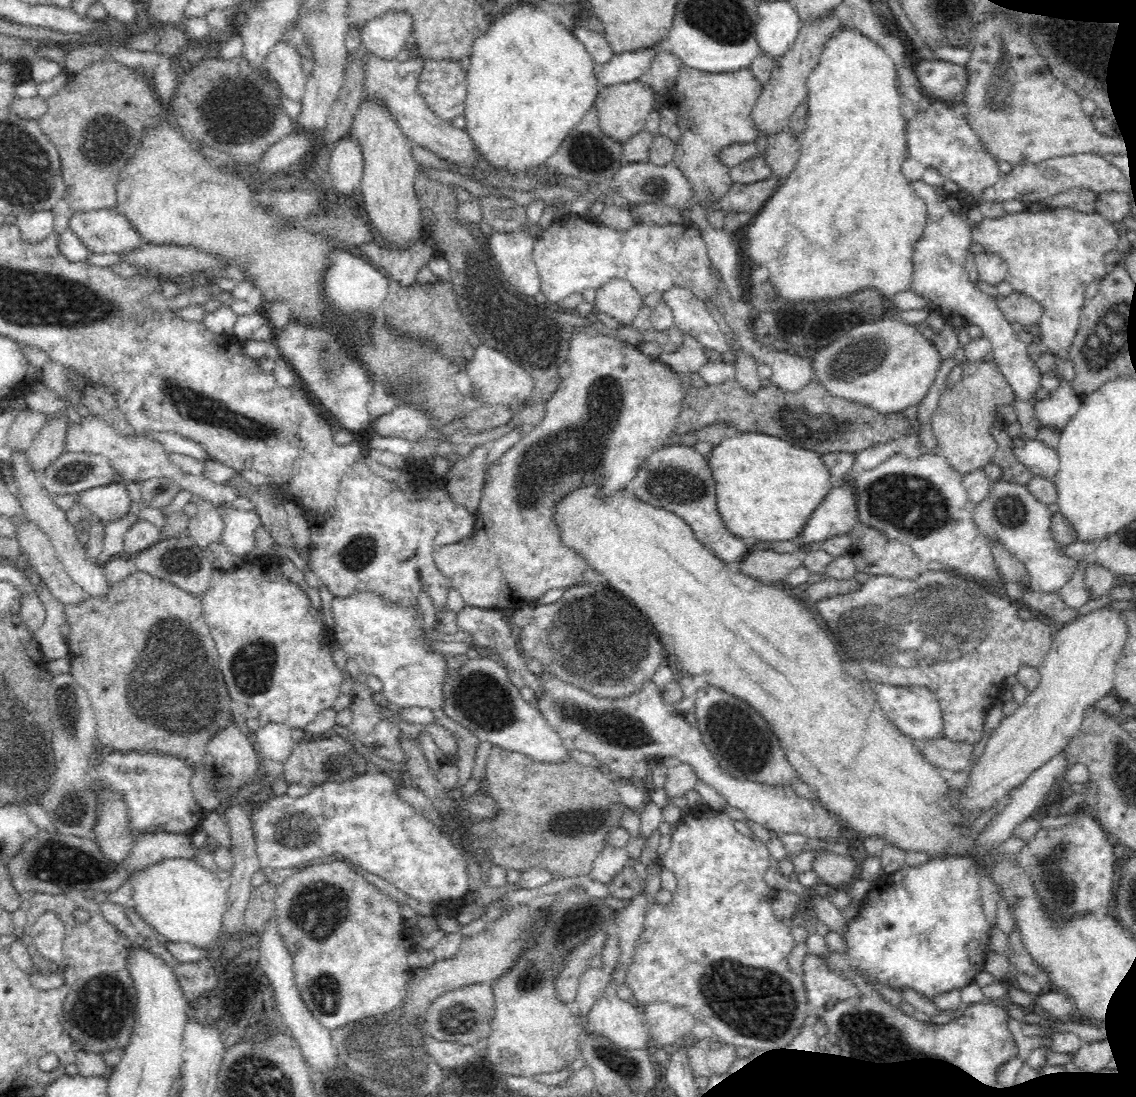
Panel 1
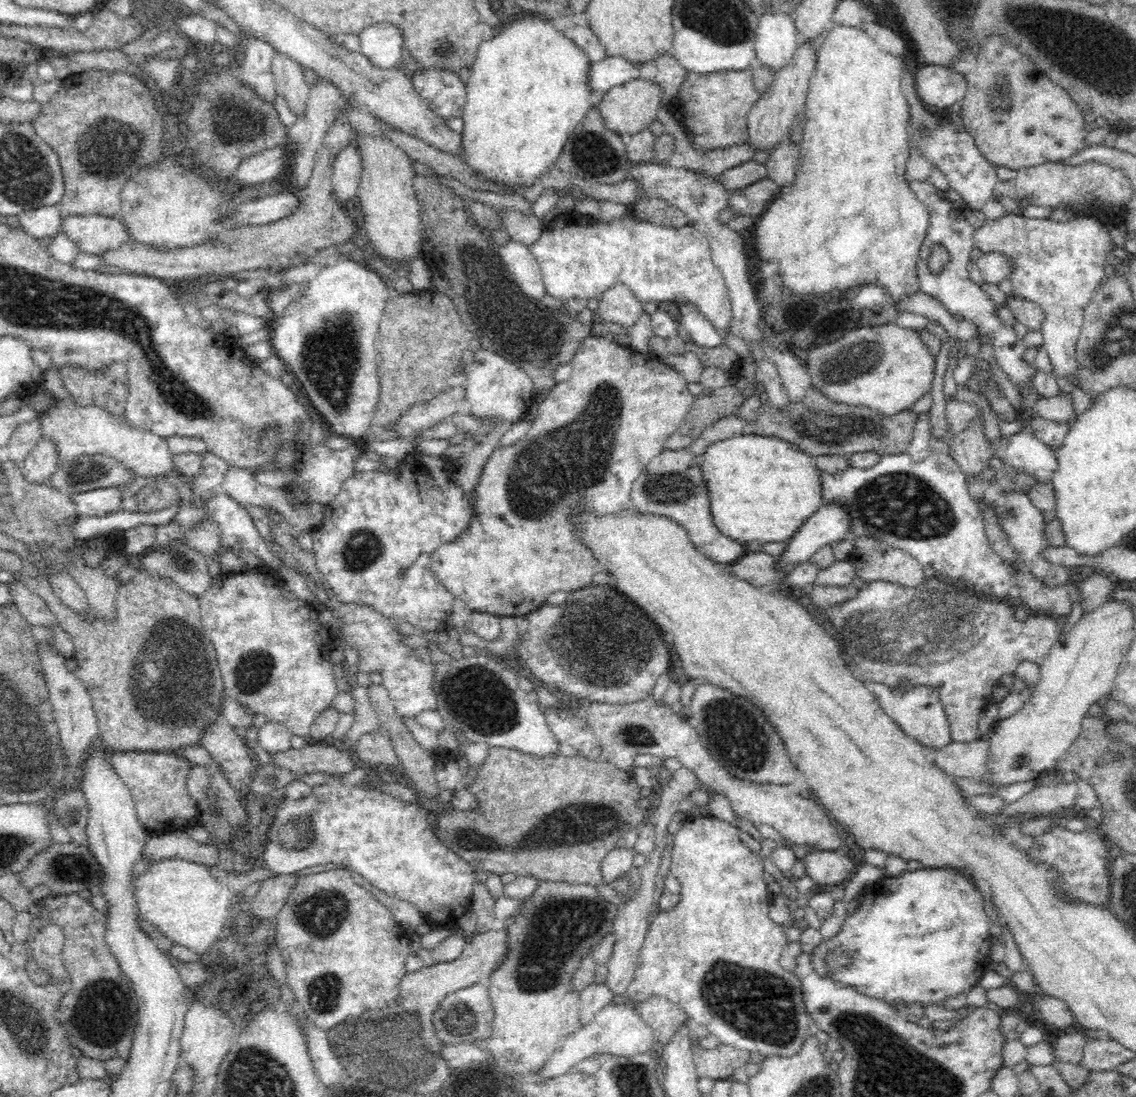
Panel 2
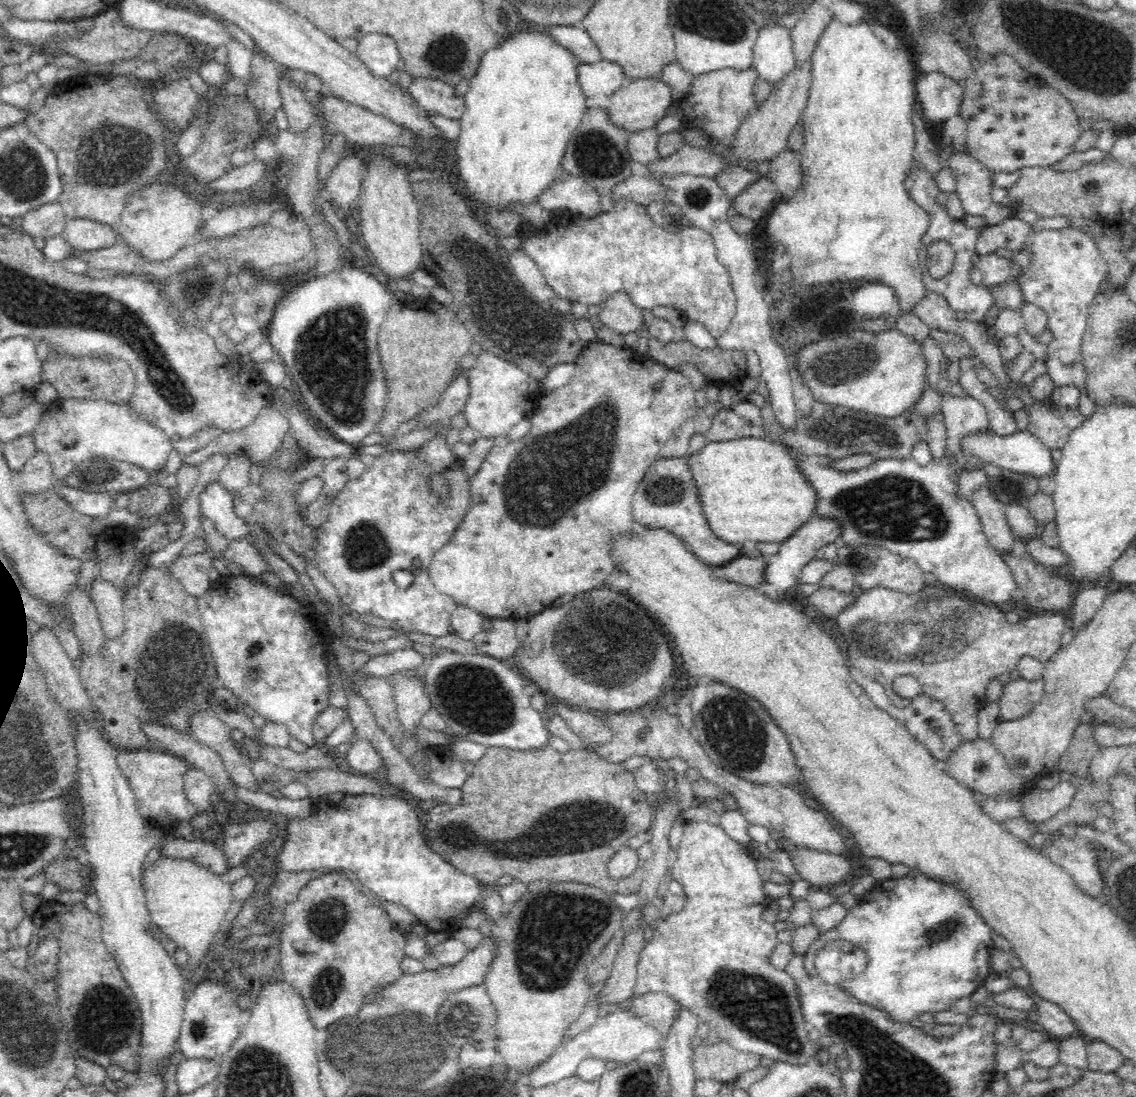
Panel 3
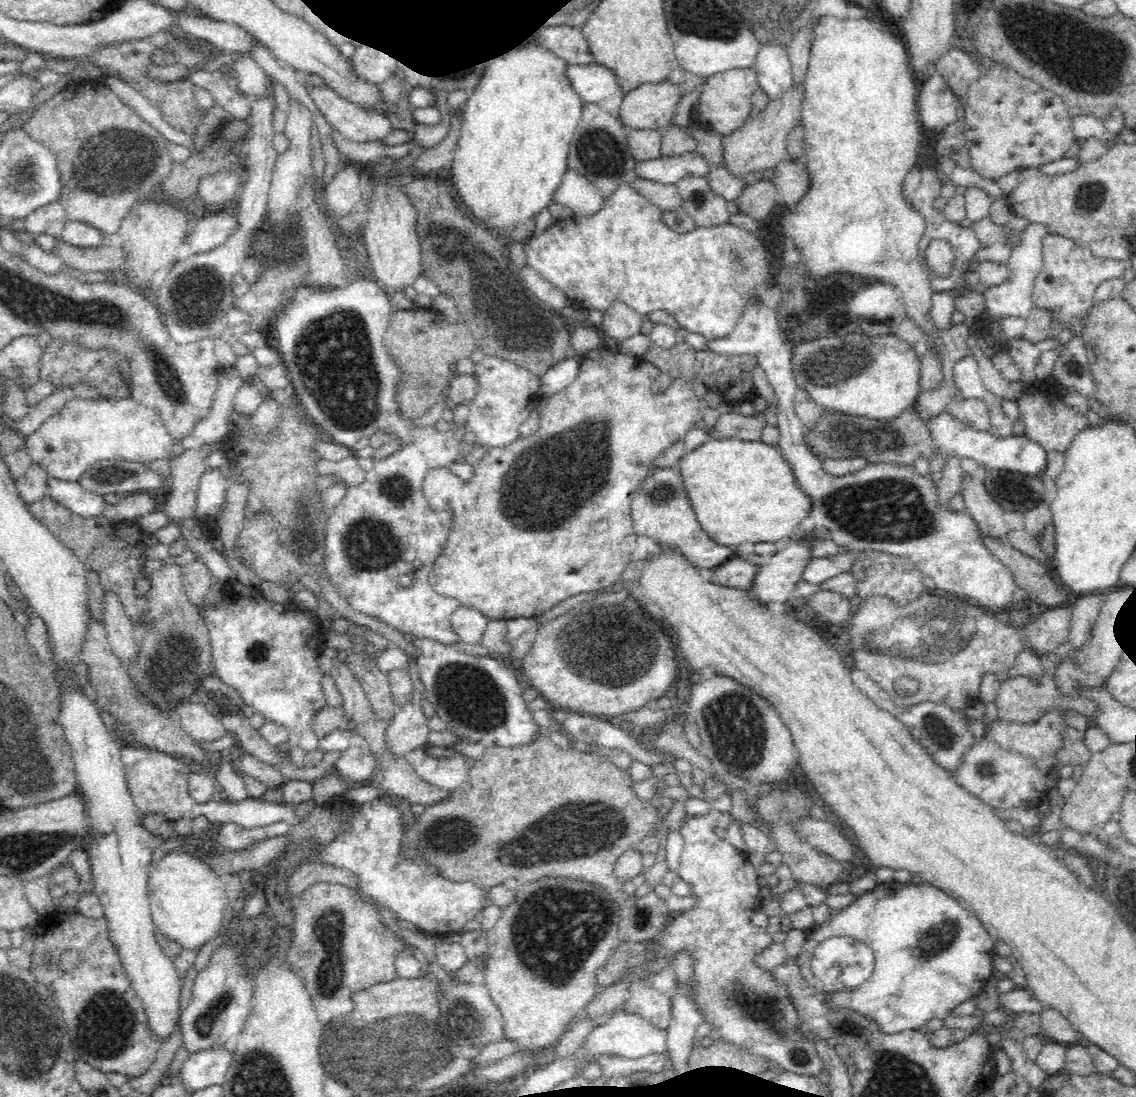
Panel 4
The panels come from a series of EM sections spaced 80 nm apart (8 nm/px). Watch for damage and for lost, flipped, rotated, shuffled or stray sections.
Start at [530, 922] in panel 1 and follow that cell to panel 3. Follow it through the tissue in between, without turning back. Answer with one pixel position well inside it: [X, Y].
[424, 993]

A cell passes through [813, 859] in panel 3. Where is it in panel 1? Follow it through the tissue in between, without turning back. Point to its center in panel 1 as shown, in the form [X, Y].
[834, 869]

